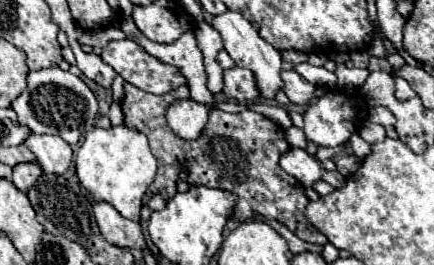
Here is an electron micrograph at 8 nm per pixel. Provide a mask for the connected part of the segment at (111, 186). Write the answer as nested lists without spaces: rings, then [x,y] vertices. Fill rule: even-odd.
[[[111,126],[109,130],[93,128],[85,134],[85,140],[75,158],[75,168],[81,188],[89,200],[107,202],[123,218],[139,220],[143,196],[157,172],[157,160],[151,154],[145,134],[127,126]]]

